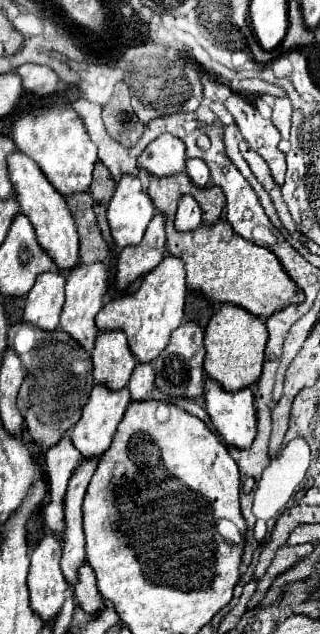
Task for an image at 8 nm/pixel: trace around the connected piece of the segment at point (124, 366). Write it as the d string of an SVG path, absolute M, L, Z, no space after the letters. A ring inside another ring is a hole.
M121 331L99 333L91 359L95 383L105 385L111 391L127 387L131 371L137 365L137 359L127 347L127 337Z

